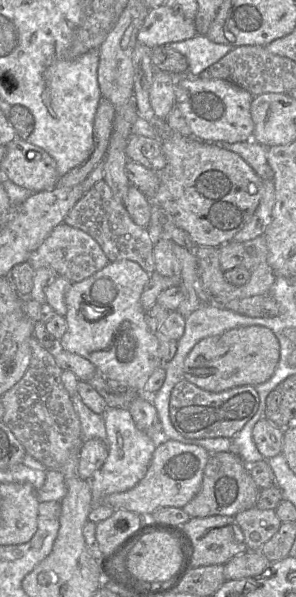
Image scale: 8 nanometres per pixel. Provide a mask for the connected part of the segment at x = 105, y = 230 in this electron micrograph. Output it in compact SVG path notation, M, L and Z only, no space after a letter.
M104 180L98 181L84 193L68 212L64 222L95 239L109 262L129 260L138 263L149 274L155 271L153 235L148 228L133 222L124 204L113 195Z

